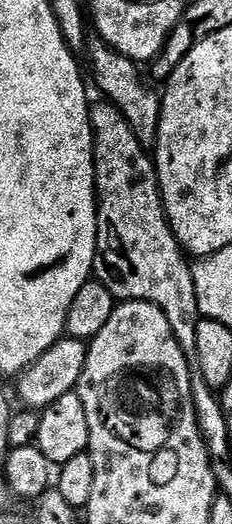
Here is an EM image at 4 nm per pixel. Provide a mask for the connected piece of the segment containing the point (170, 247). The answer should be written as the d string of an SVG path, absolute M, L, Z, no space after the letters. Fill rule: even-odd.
M100 100L97 106L95 103L91 107L90 113L93 136L92 159L96 173L96 259L92 265L95 281L103 284L117 300L128 300L134 296L137 302L149 302L162 308L166 320L170 320L174 328L178 344L184 349L188 365L193 368L199 367L198 324L201 316L198 296L194 292L192 266L168 222L153 155L138 140L126 116L122 116L122 112L111 102Z

